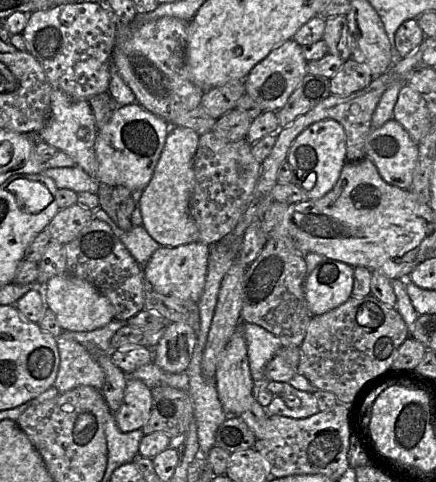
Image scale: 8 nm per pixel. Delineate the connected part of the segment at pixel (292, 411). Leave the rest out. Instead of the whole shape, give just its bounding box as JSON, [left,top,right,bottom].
[266,382,319,419]

